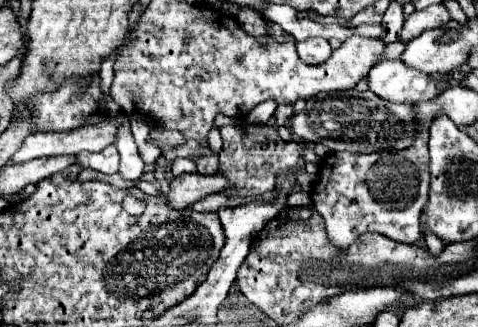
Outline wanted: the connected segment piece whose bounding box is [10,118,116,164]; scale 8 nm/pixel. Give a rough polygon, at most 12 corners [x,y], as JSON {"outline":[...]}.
{"outline":[[116,120],[30,134],[10,162],[104,150]]}

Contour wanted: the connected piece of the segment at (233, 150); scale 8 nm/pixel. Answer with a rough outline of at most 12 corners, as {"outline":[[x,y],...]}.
{"outline":[[272,126],[220,128],[230,198],[260,196],[278,170],[292,170],[300,142]]}

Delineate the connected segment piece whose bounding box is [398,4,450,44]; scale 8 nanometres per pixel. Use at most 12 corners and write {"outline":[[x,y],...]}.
{"outline":[[442,4],[414,10],[404,20],[398,42],[408,44],[438,28],[450,14]]}

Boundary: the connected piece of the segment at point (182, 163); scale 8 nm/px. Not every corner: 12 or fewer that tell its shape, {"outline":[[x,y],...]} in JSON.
{"outline":[[186,158],[172,162],[172,174],[196,172],[196,164]]}

